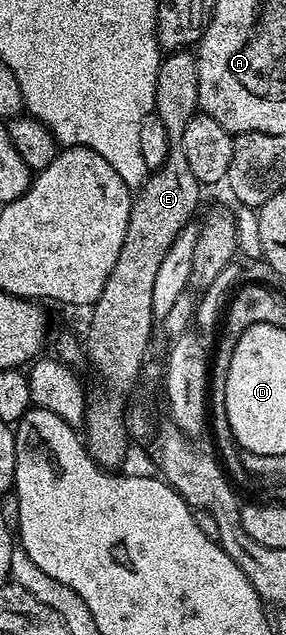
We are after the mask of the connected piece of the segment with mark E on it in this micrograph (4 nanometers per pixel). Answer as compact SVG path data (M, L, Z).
M180 50L164 55L159 61L154 115L161 118L161 126L165 126L165 134L169 134L171 149L160 168L154 169L134 193L125 242L121 242L121 254L117 254L117 262L113 262L105 290L101 290L90 309L91 325L87 328L87 340L85 336L85 356L88 361L91 359L91 368L99 379L99 385L86 393L85 443L87 453L108 470L118 469L118 464L127 456L127 399L139 380L139 371L143 368L143 359L151 344L151 324L156 323L153 282L157 278L157 270L177 234L194 221L191 219L199 208L201 186L197 178L193 178L193 170L185 159L185 150L181 148L185 126L189 118L199 111L195 52Z

